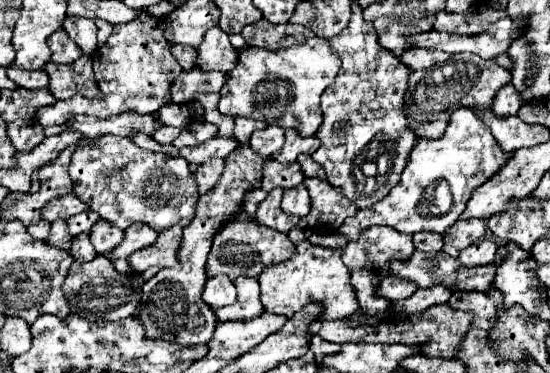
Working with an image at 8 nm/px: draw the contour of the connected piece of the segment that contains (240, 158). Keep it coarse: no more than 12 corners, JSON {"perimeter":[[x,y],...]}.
{"perimeter":[[249,145],[225,159],[183,229],[179,265],[141,287],[147,339],[207,343],[217,317],[201,299],[211,237],[261,185]]}

